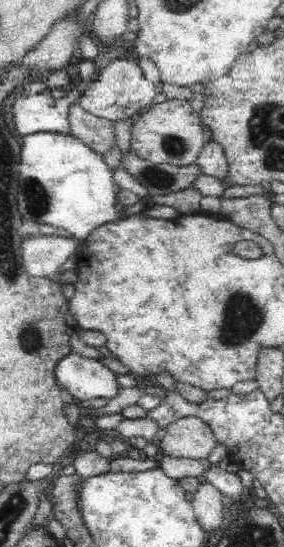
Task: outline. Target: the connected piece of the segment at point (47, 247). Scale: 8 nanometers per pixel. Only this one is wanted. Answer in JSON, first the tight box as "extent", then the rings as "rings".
{"extent":[21,236,81,278],"rings":[[[25,236],[21,242],[24,268],[30,276],[53,278],[68,259],[76,257],[81,243],[74,236]]]}

